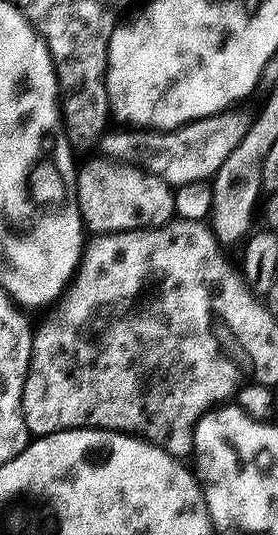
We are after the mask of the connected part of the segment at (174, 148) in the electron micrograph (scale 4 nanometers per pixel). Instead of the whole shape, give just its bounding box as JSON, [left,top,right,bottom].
[100,109,248,189]

